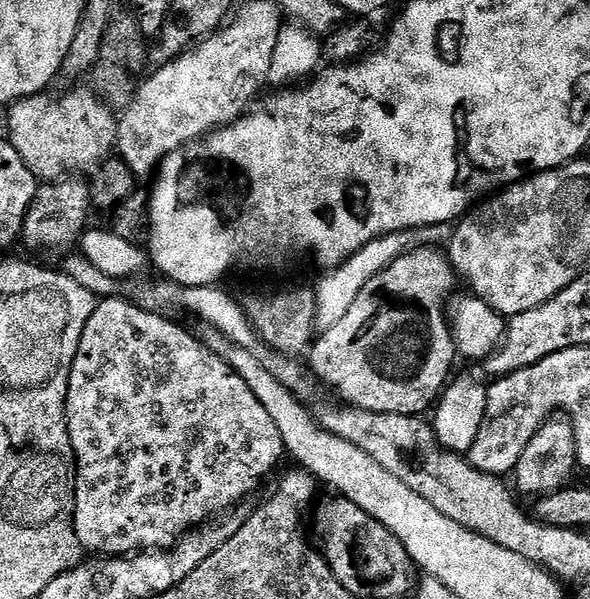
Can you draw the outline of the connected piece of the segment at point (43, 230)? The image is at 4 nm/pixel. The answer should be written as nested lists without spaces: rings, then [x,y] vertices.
[[[68,177],[63,181],[52,181],[47,185],[37,186],[34,201],[24,218],[23,246],[28,246],[32,251],[67,252],[79,244],[89,226],[88,211],[93,210],[92,188],[80,179],[83,178]]]

